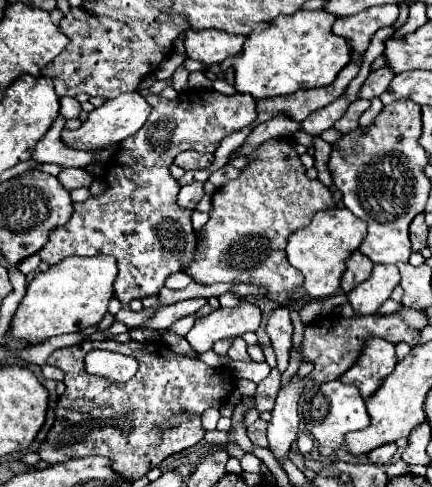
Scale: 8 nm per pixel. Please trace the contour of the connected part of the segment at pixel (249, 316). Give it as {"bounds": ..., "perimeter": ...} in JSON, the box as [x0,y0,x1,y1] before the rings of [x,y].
{"bounds":[184,301,262,353],"perimeter":[[[242,301],[240,307],[234,309],[220,307],[204,317],[198,317],[184,339],[192,345],[194,351],[204,353],[212,349],[214,341],[218,339],[238,337],[246,331],[256,331],[260,327],[260,317],[262,311],[248,301]]]}

